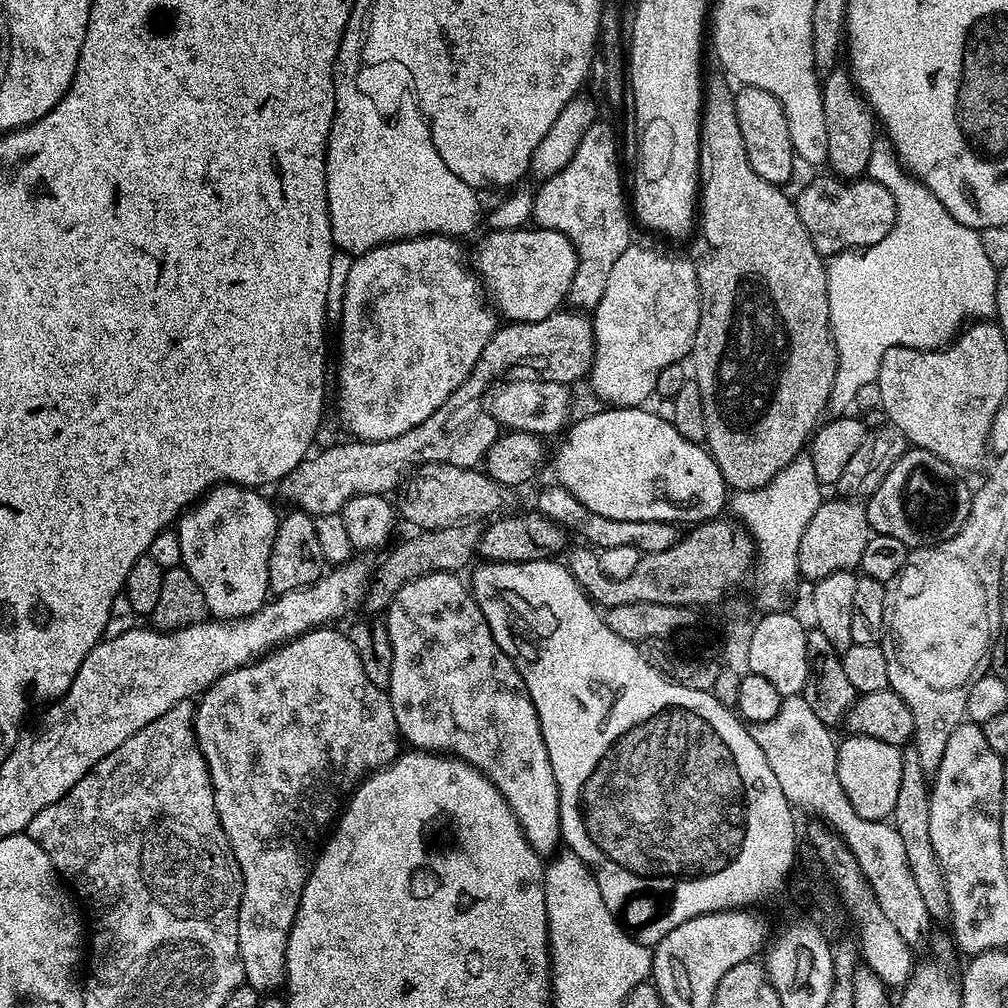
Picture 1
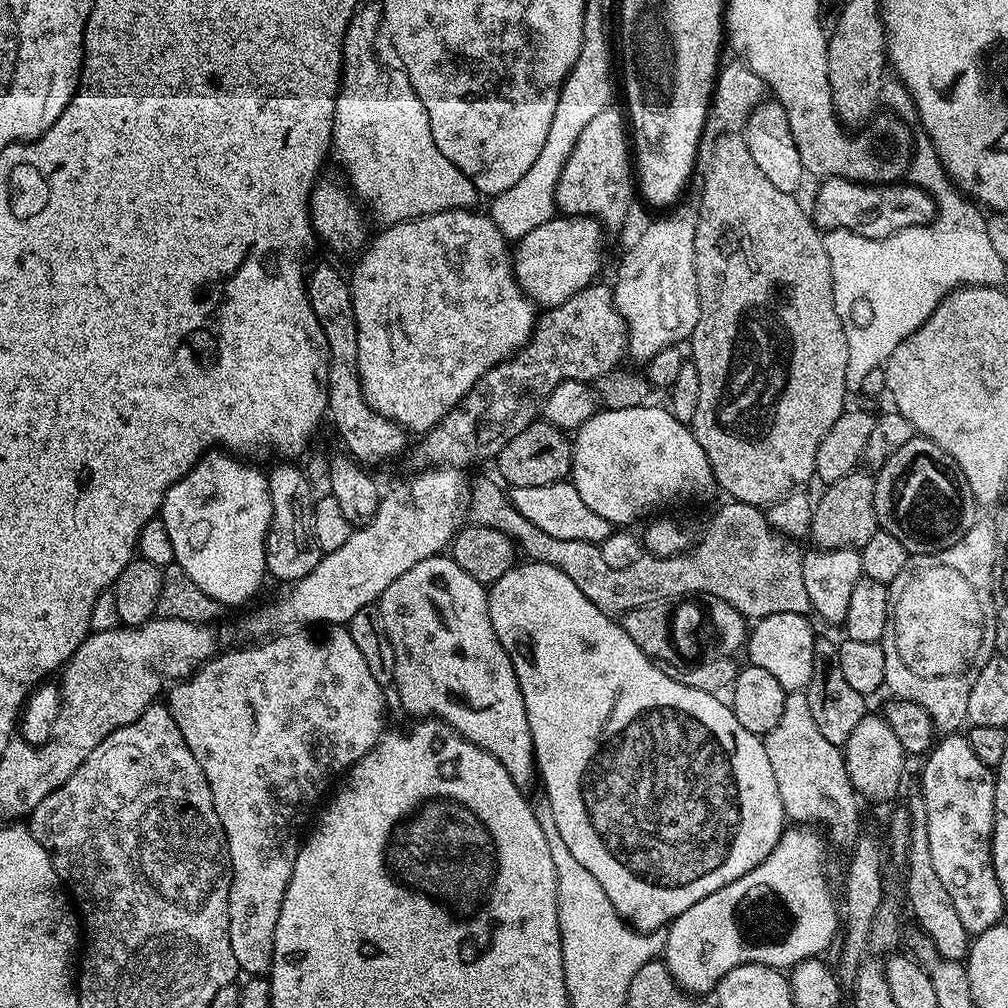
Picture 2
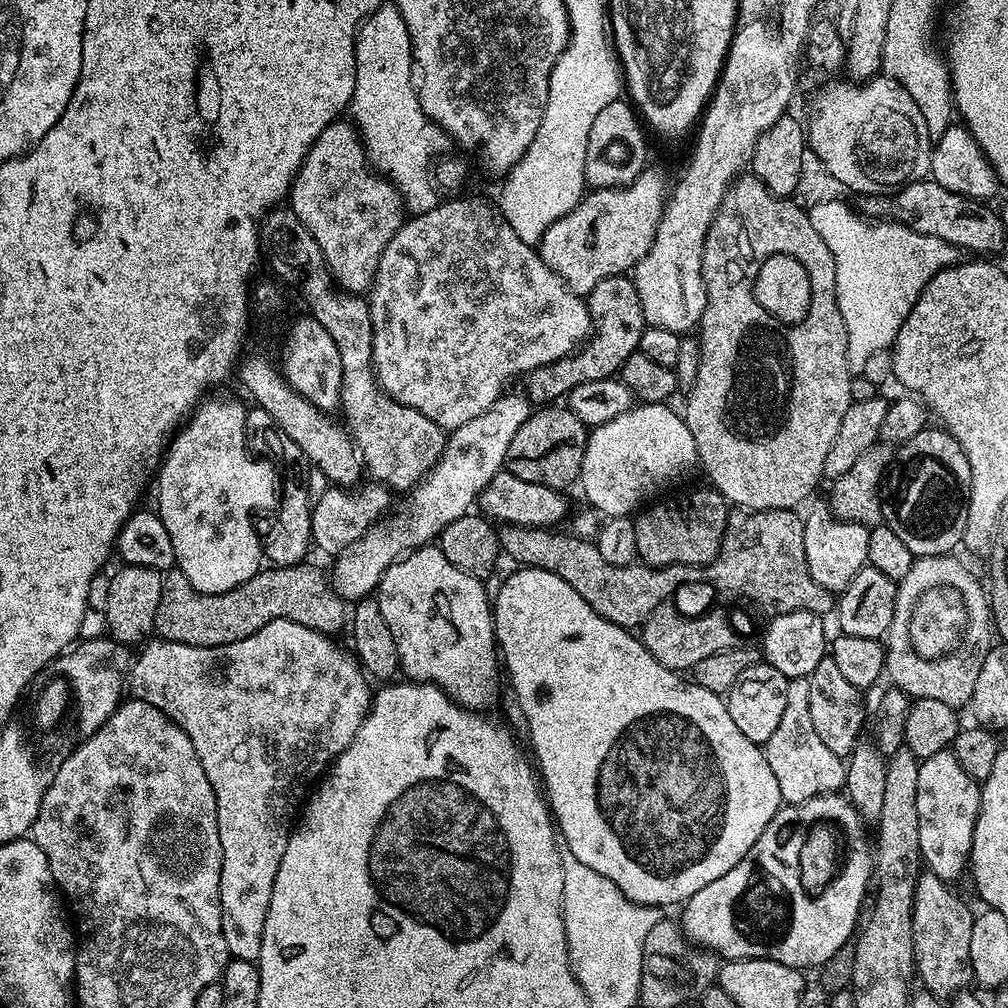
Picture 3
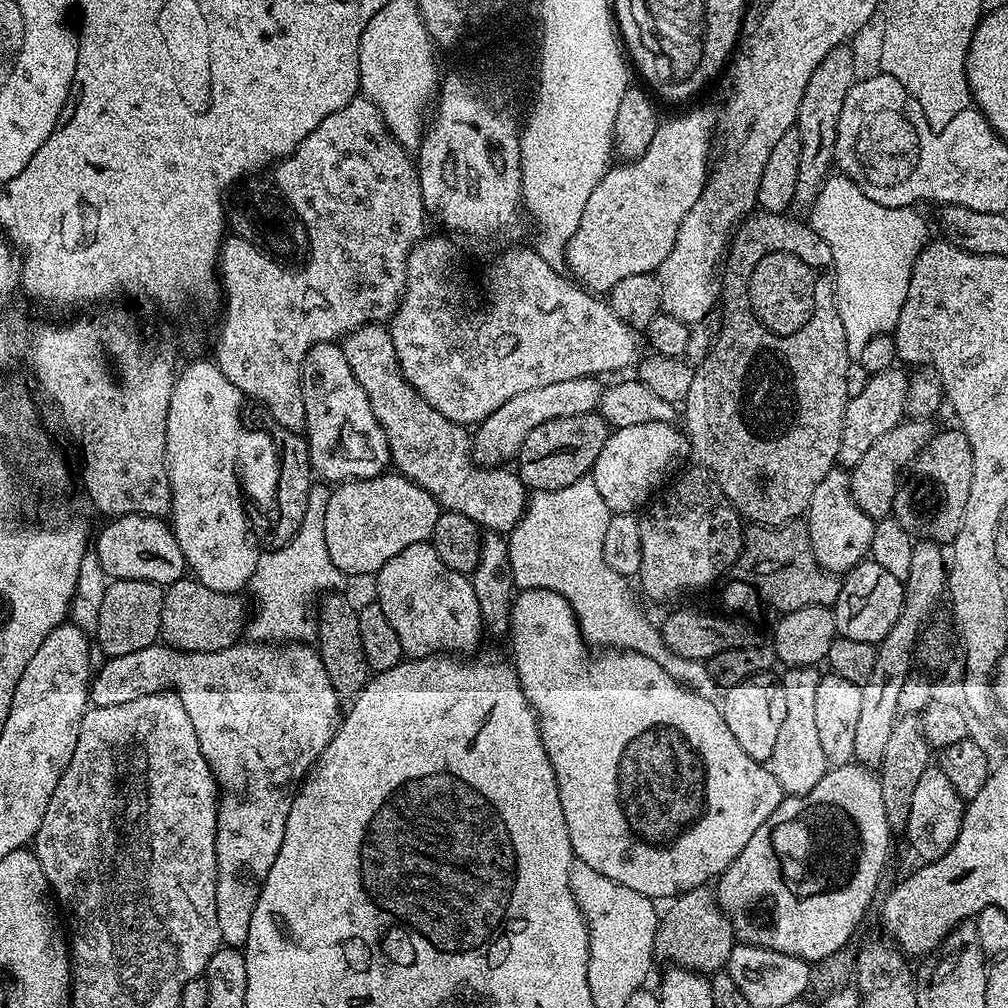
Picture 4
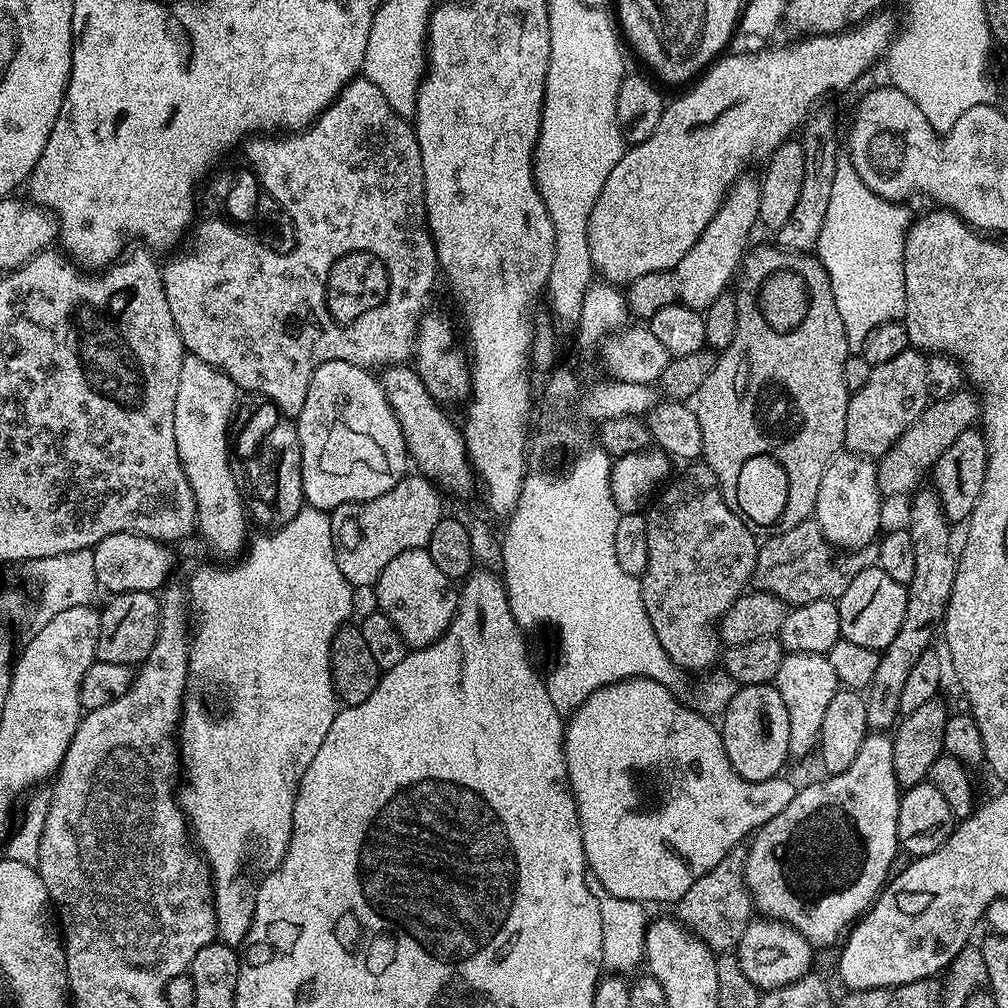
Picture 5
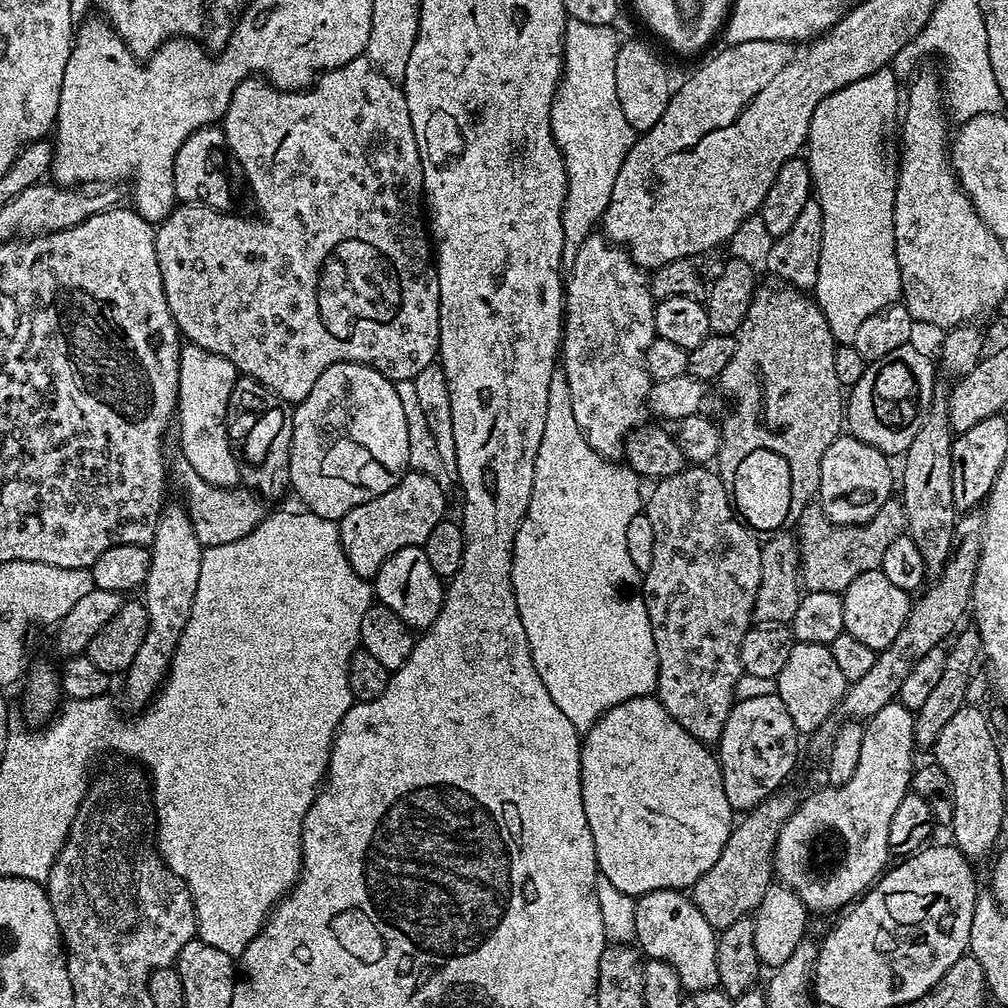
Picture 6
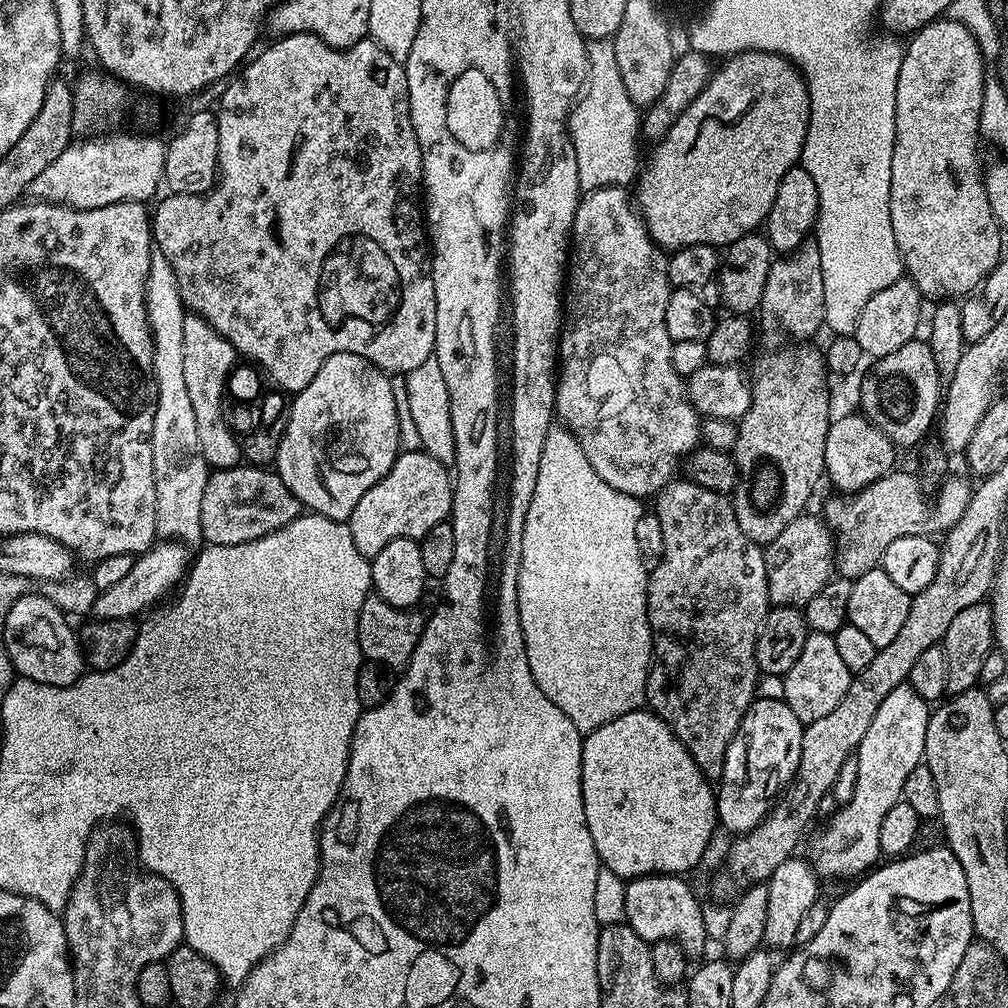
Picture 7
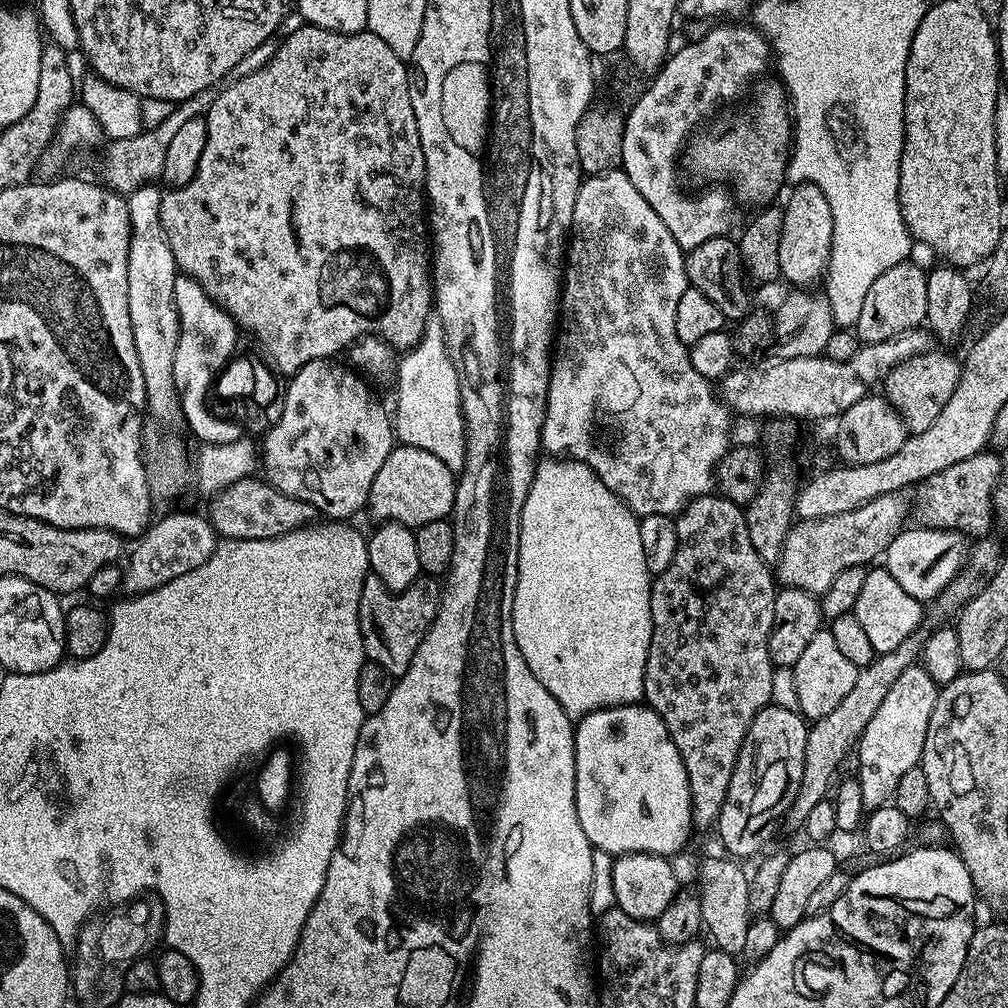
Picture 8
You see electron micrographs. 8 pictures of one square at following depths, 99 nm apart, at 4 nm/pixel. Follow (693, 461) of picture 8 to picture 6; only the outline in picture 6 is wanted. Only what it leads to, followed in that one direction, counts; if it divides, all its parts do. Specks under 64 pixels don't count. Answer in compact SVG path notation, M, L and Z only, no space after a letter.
M593 230L584 239L582 246L578 246L578 254L574 256L574 262L566 274L564 285L564 331L562 333L562 367L566 374L566 382L570 386L570 403L574 405L574 418L578 421L578 426L586 438L586 442L599 456L605 458L616 458L624 451L624 440L633 428L637 428L646 416L646 405L648 403L648 391L654 383L648 374L648 369L644 366L644 353L652 345L653 340L657 339L656 327L654 326L654 310L657 301L654 299L650 287L650 276L645 269L630 259L627 252L618 244L613 244L607 236L599 231Z

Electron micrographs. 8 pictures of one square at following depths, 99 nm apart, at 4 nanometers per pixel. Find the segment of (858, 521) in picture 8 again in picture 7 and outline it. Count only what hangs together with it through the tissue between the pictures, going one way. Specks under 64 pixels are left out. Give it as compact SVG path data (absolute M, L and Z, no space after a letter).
M802 514L764 548L768 599L776 606L803 606L834 576L834 537L819 515Z

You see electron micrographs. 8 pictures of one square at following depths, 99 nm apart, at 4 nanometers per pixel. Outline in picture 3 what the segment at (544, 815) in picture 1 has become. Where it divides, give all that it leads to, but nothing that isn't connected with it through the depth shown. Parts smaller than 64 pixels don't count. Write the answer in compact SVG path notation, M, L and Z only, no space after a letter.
M425 546L415 548L413 552L407 553L403 558L390 565L380 579L380 586L375 593L374 599L380 603L382 618L386 618L386 626L390 626L390 635L394 638L394 646L398 646L398 658L400 659L400 672L403 673L409 681L417 684L437 684L442 691L461 704L463 708L471 708L473 712L483 713L485 710L492 710L496 704L496 699L500 696L500 680L502 684L502 660L498 655L498 645L496 643L496 628L492 624L492 609L490 603L490 592L484 589L485 585L470 574L462 574L458 566L450 566L438 546Z

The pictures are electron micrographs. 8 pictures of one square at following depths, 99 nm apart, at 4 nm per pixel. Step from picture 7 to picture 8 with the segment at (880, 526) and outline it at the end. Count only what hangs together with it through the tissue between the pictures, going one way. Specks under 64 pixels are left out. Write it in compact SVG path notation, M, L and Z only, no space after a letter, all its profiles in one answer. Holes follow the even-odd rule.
M985 450L966 458L966 462L954 462L938 474L920 481L914 488L914 503L910 508L912 516L921 528L954 528L965 534L984 534L994 521L992 492L1000 480L1002 465L992 450ZM916 492L916 496L915 496ZM916 504L916 505L915 505ZM972 531L972 532L971 532Z

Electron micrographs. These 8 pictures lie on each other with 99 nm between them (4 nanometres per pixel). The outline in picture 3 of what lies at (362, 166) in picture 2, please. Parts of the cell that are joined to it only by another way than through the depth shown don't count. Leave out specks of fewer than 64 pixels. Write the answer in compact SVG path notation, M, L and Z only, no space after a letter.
M385 2L378 6L378 10L368 15L356 31L356 77L351 112L351 123L356 125L360 140L364 143L364 154L368 157L369 164L395 186L404 199L405 209L412 214L434 210L434 206L442 200L434 179L434 161L441 155L440 147L446 144L446 137L444 131L428 119L428 115L422 110L420 99L416 97L410 30L395 2Z

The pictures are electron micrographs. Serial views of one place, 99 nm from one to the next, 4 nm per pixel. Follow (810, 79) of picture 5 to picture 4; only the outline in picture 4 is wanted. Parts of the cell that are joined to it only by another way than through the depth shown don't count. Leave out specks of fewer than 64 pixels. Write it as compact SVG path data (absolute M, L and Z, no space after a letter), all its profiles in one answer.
M692 108L689 112L684 112L681 116L666 121L665 124L664 121L657 123L654 138L650 138L650 146L646 146L646 150L641 156L634 160L617 163L617 168L616 165L609 167L608 172L602 178L602 182L598 182L598 186L594 186L593 192L590 193L590 199L586 201L586 210L582 210L582 218L578 221L578 230L574 230L574 238L570 238L568 248L564 251L567 271L574 277L575 283L587 288L593 294L608 294L611 293L614 286L618 286L618 282L622 282L622 278L630 278L630 274L655 273L659 269L660 263L666 258L666 254L670 254L670 250L674 246L674 238L678 238L678 226L682 226L682 218L686 218L686 214L690 212L690 206L694 206L694 202L698 202L698 198L704 189L704 183L708 181L710 171L708 151L711 148L713 151L714 129L717 124L717 109Z

